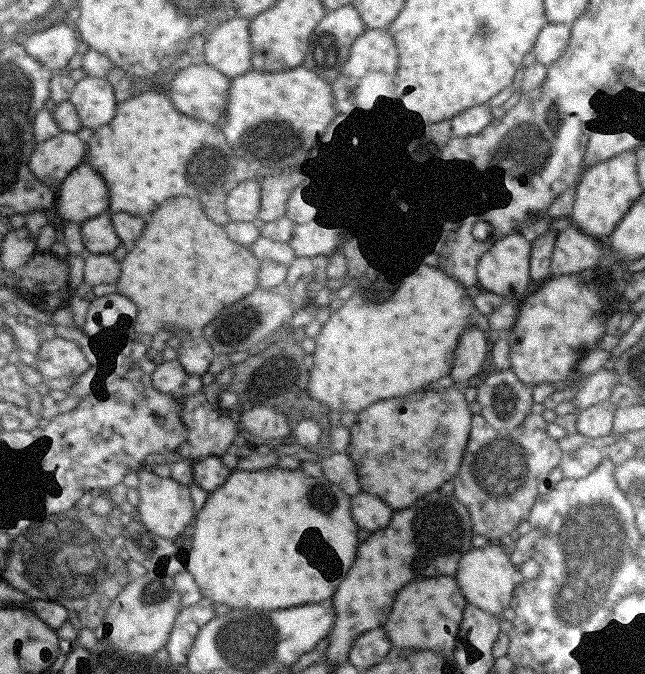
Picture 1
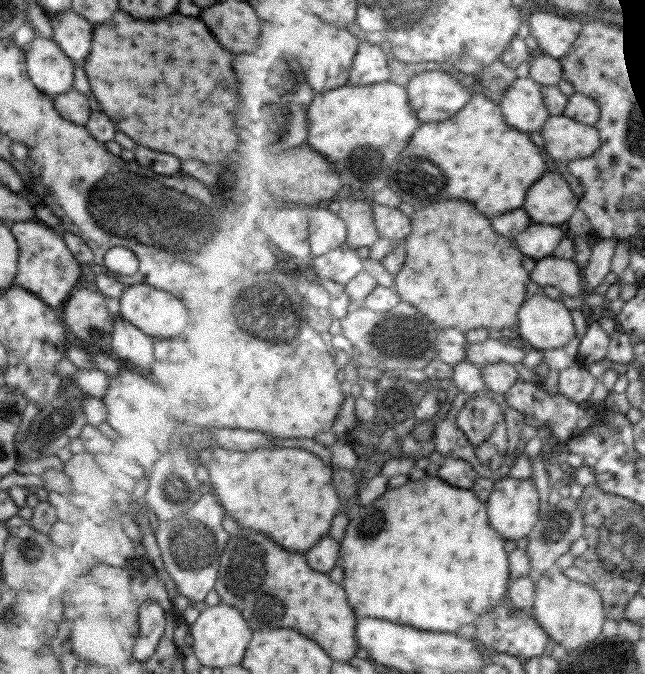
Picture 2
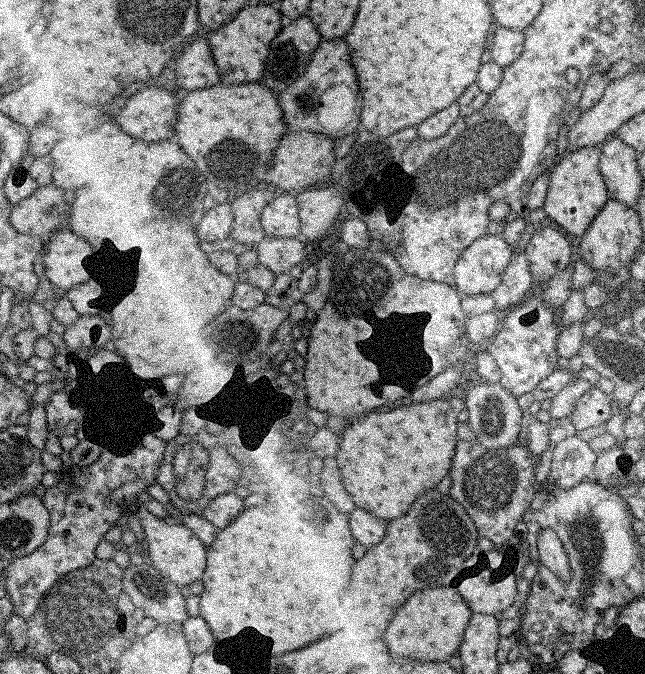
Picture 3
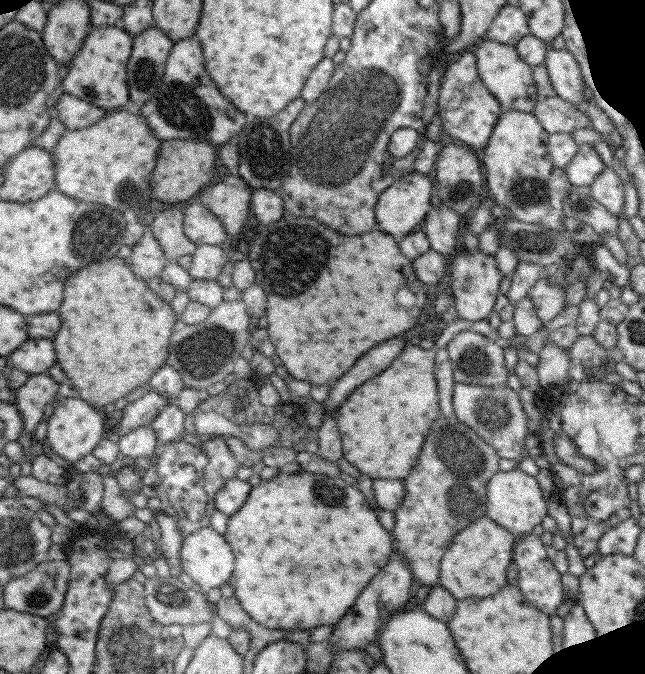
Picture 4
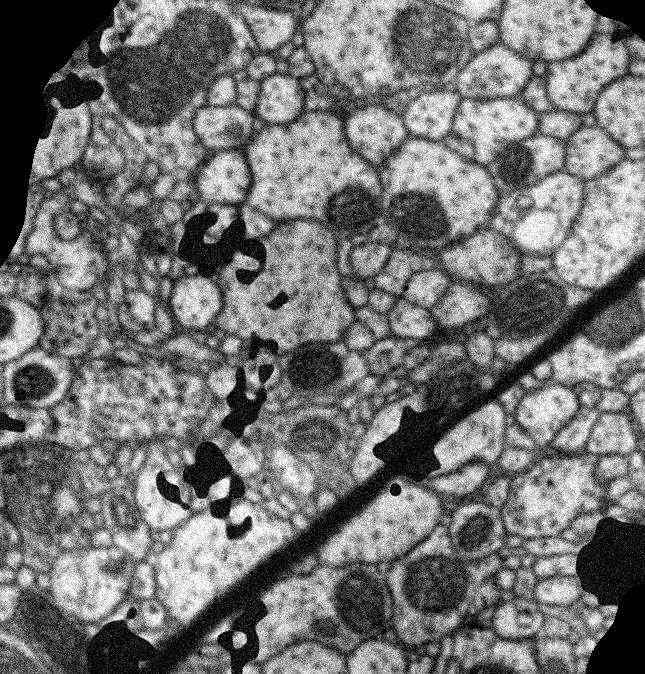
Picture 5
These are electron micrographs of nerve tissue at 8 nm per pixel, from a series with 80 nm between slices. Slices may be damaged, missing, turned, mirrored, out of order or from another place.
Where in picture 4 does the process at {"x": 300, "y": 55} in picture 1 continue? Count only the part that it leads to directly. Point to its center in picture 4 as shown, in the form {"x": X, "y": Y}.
{"x": 98, "y": 75}

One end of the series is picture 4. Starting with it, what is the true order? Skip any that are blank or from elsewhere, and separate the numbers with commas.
4, 2, 3, 5, 1

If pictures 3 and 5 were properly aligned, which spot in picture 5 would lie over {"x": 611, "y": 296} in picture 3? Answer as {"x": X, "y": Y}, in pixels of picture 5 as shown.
{"x": 640, "y": 506}

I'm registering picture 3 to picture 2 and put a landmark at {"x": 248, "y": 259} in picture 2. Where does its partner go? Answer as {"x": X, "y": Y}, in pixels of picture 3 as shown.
{"x": 359, "y": 228}

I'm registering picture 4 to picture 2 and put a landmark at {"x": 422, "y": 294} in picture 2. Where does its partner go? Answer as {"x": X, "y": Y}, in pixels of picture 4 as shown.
{"x": 160, "y": 330}

